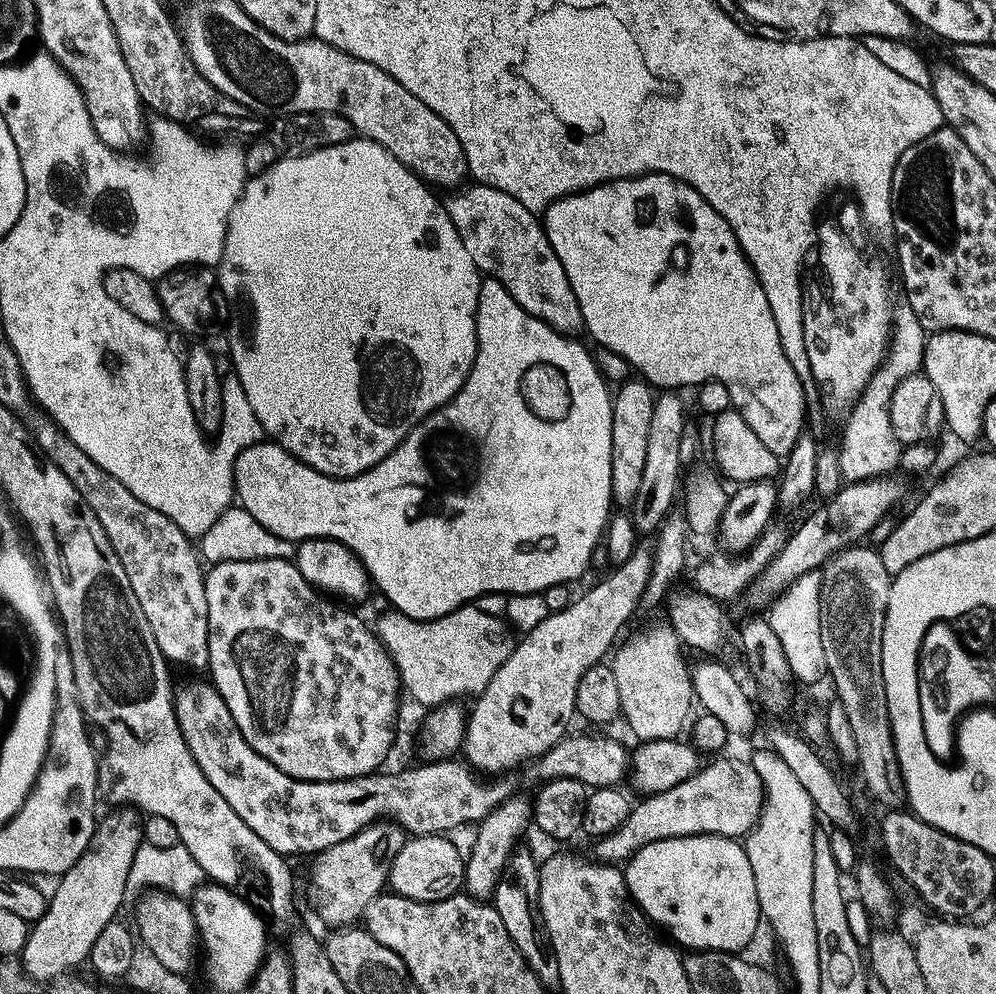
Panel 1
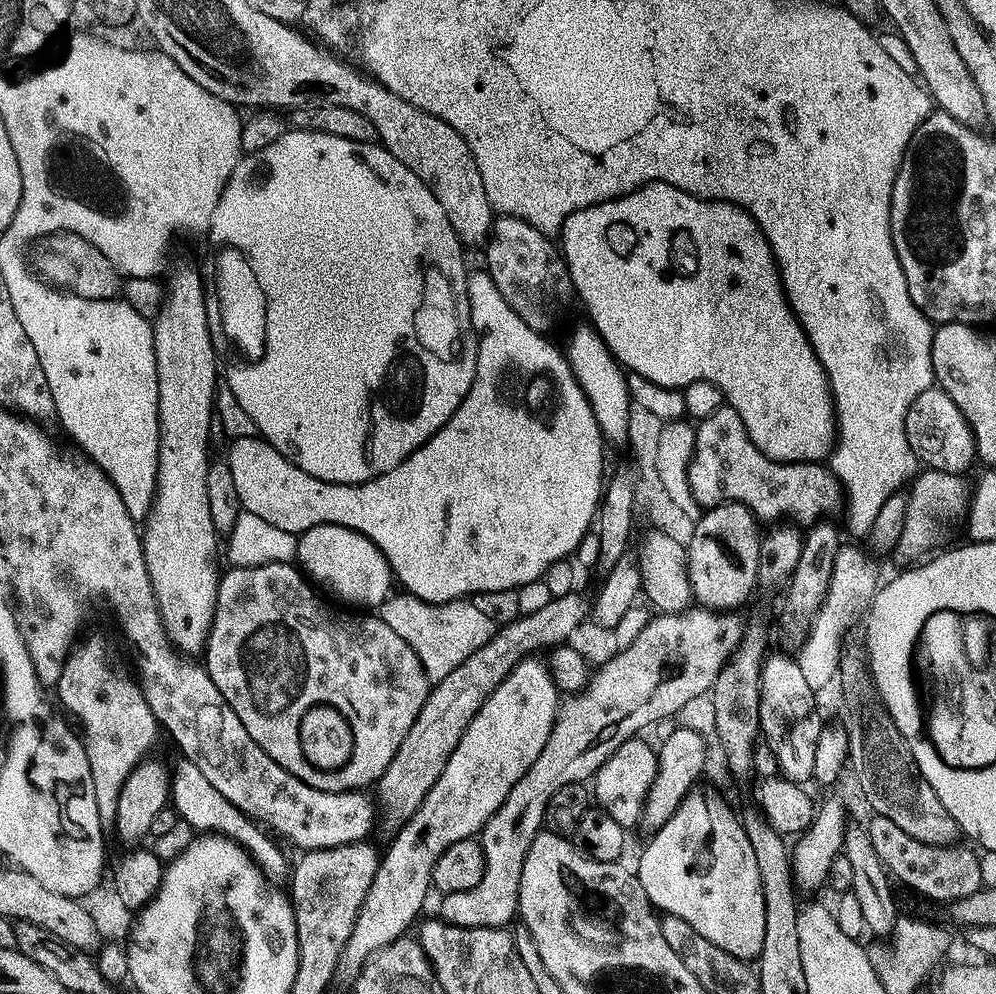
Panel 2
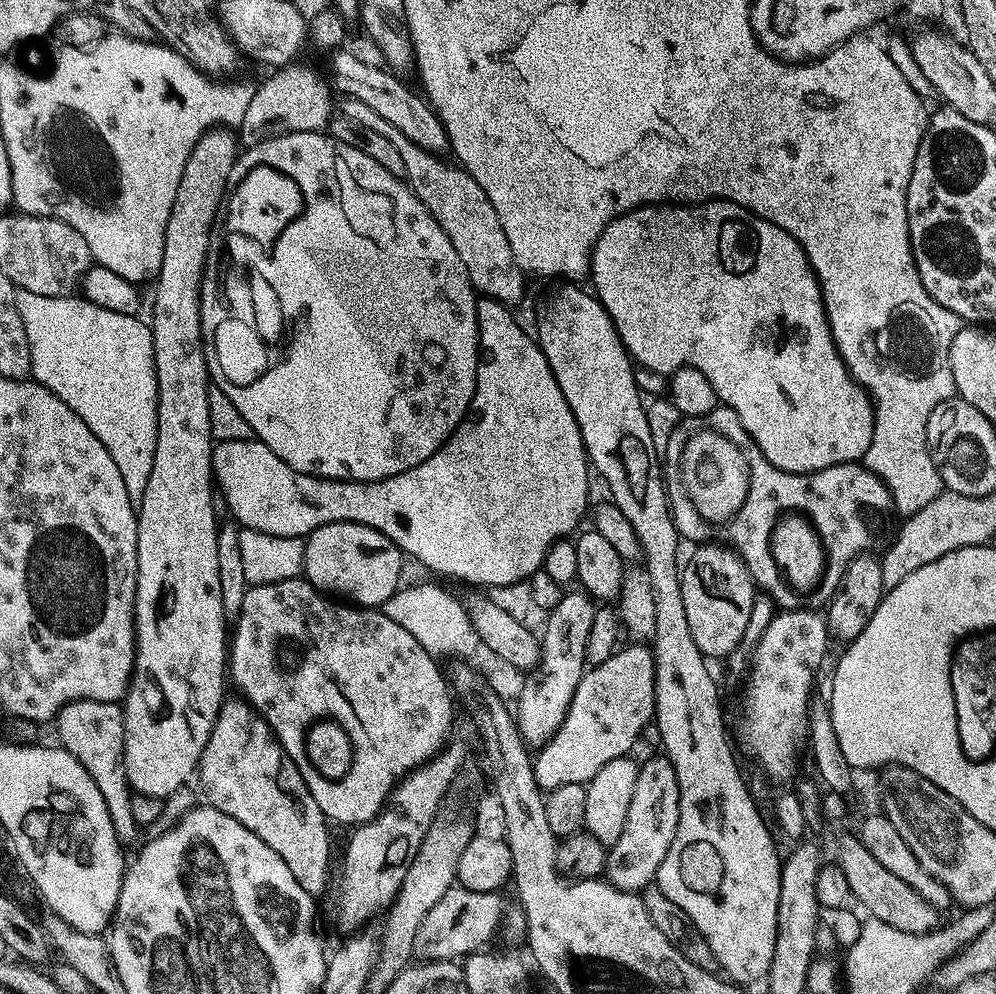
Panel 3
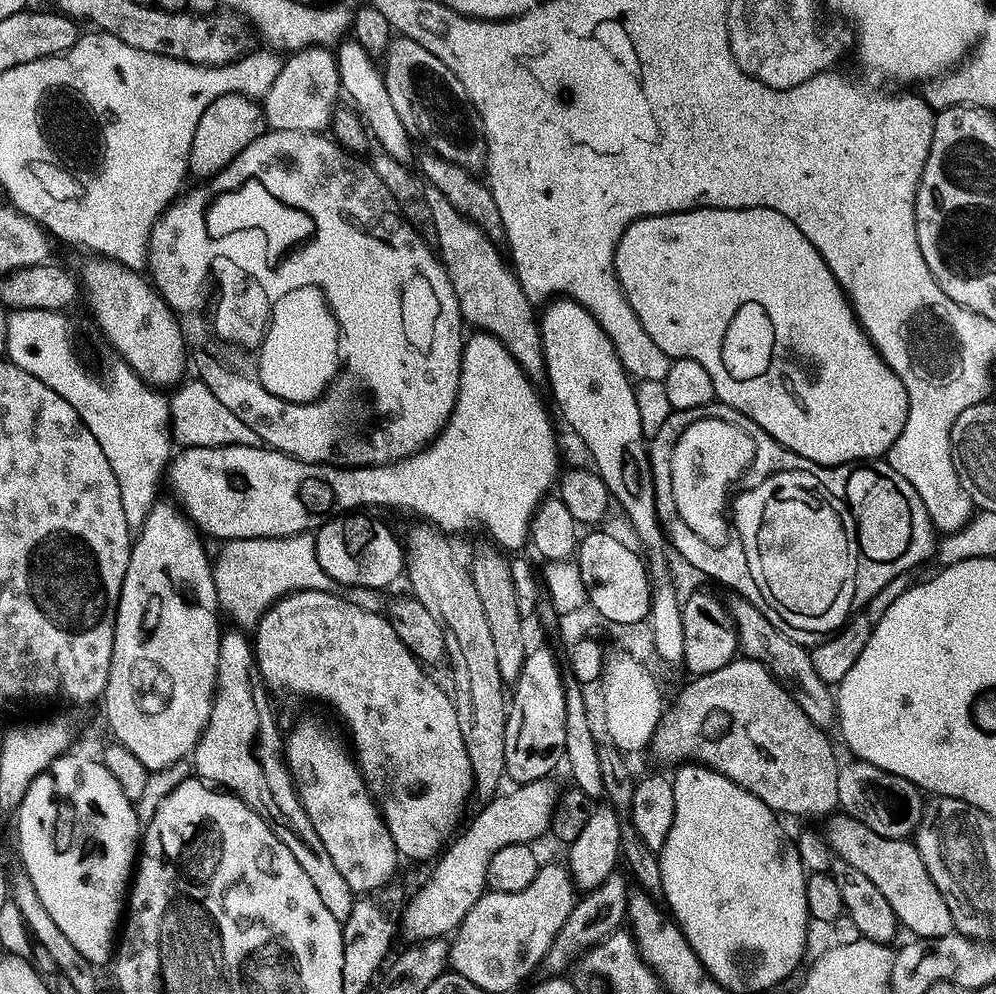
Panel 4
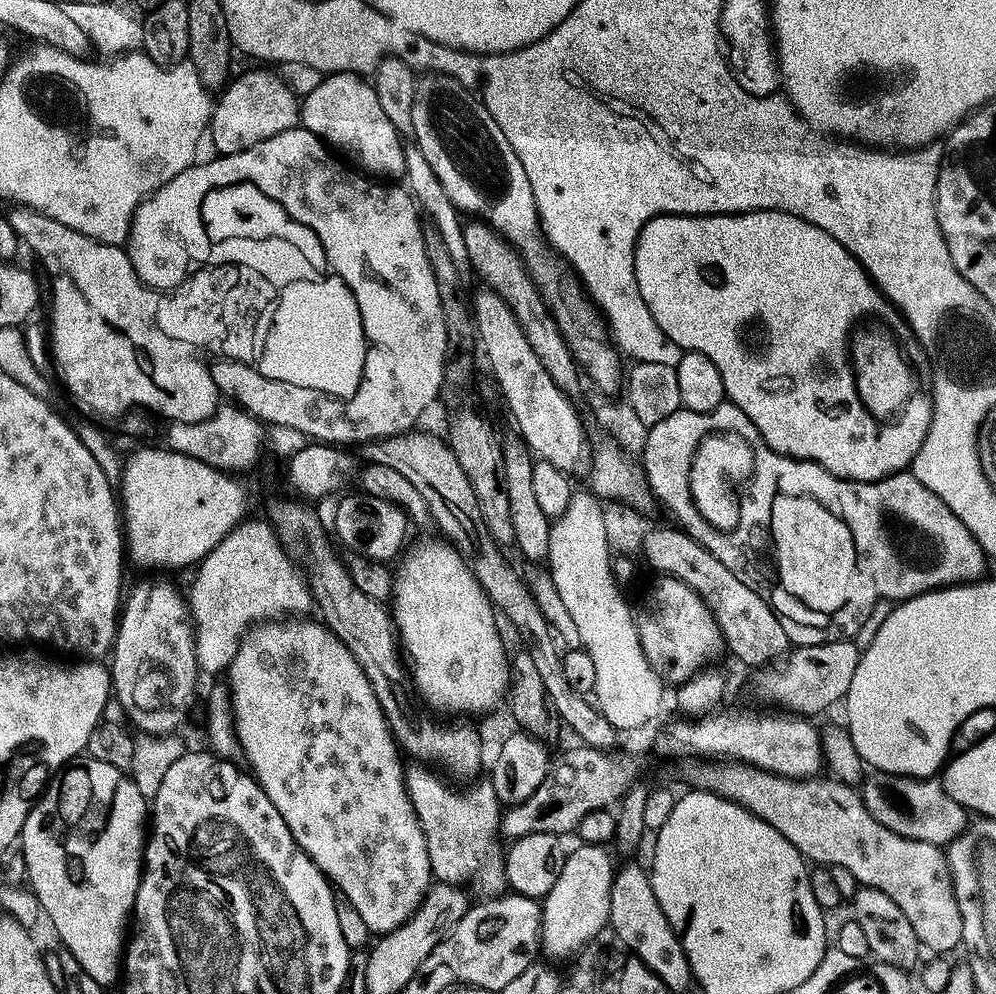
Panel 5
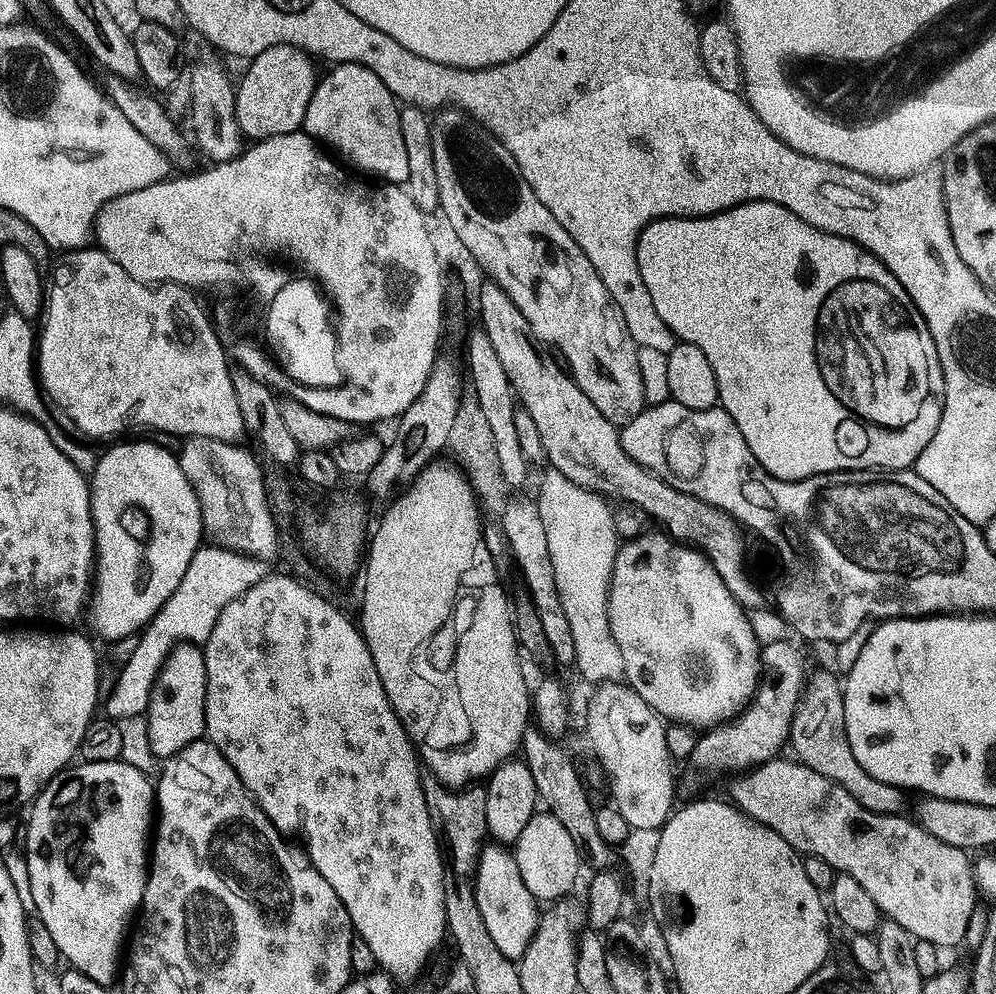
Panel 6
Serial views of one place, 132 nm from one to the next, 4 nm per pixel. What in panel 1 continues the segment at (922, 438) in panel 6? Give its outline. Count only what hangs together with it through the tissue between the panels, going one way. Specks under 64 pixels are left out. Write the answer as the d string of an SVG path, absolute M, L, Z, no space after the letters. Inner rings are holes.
M645 172L643 176L630 176L626 180L608 180L605 184L595 184L593 188L585 192L571 192L568 196L559 196L552 201L542 213L542 223L546 238L550 238L550 246L554 246L554 254L558 254L558 262L566 270L566 278L570 278L570 286L574 286L574 294L578 298L578 306L582 306L582 318L584 319L584 332L592 335L604 348L609 348L616 356L621 356L628 364L637 368L639 375L649 384L660 390L683 390L687 384L699 386L707 380L717 380L725 384L730 390L732 408L746 418L750 430L758 434L758 439L774 453L775 456L784 458L805 431L806 403L803 392L803 384L790 366L786 358L785 350L782 350L782 342L778 336L778 326L774 326L774 314L770 314L770 302L766 302L766 290L758 282L746 254L738 246L738 238L734 230L694 190L685 180L674 178L670 174L661 172Z

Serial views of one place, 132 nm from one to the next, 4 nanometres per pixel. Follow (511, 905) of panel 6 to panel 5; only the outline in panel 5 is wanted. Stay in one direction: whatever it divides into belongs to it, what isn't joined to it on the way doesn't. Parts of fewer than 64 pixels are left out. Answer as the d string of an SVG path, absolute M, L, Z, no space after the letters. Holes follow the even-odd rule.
M412 766L404 773L404 785L408 791L408 801L412 803L414 814L422 826L422 834L426 838L426 854L430 854L432 875L439 883L468 886L472 884L471 891L477 892L480 898L496 898L508 888L508 879L504 876L504 858L500 836L500 818L502 805L494 794L491 779L480 778L469 783L465 792L459 792L451 783L444 784L445 777L437 774L428 766Z

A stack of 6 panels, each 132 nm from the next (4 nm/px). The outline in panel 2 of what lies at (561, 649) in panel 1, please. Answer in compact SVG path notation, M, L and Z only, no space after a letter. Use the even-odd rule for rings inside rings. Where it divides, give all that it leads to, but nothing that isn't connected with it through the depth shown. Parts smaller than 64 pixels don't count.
M536 658L518 661L506 679L494 690L494 694L486 698L478 714L474 714L470 726L466 726L462 742L454 746L454 754L450 754L450 762L446 762L441 777L430 788L417 812L399 825L400 833L393 838L392 845L386 850L383 849L380 865L374 874L374 882L370 884L366 902L362 902L358 910L354 930L344 947L342 964L345 969L363 968L371 956L390 946L409 931L408 927L412 923L417 923L416 915L423 910L424 903L428 900L428 888L430 892L433 887L432 871L438 858L442 858L444 851L454 846L454 842L473 839L483 832L486 822L498 810L498 806L506 802L506 794L514 790L514 782L518 782L518 778L522 778L522 774L526 774L526 770L534 766L534 758L542 754L542 746L546 746L546 738L550 738L550 730L562 703L562 696L552 680L547 663L543 659L534 659Z

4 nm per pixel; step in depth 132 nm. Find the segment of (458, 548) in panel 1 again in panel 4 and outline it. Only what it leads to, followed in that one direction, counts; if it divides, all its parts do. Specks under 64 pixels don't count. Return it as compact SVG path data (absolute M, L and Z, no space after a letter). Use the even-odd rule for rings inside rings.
M476 330L471 334L473 336L469 335L464 341L454 410L440 435L422 451L392 464L346 468L334 464L311 464L255 443L250 446L180 448L166 469L166 480L172 483L179 507L205 537L217 536L220 542L296 536L320 528L333 516L376 507L413 512L416 518L445 534L464 532L477 524L493 536L491 539L501 549L520 548L523 544L525 547L530 540L528 523L540 501L553 491L561 471L556 432L552 429L543 398L532 385L535 384L533 377L527 376L522 366L518 366L514 354L510 354L510 350L506 350L506 346L489 332Z

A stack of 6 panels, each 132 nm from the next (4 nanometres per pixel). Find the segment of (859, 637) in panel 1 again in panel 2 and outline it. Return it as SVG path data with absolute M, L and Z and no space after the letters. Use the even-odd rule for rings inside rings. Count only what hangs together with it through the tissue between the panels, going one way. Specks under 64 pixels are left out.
M849 643L843 649L840 655L839 684L841 690L844 691L844 704L848 707L844 712L844 721L842 721L844 735L848 737L847 759L856 767L860 788L864 791L869 806L873 808L871 811L890 818L890 822L895 822L902 830L906 830L906 834L910 834L912 838L918 838L920 842L955 845L958 829L954 818L950 818L950 810L946 810L946 806L942 806L934 786L930 786L930 782L926 782L926 778L920 772L920 767L916 765L916 759L912 756L910 746L903 740L894 718L888 713L880 691L877 690L876 683L872 680L872 669L868 666L868 658L861 645L859 648L858 645Z

